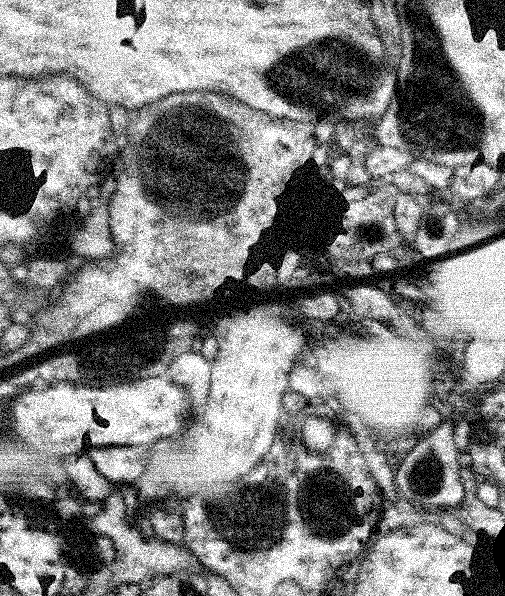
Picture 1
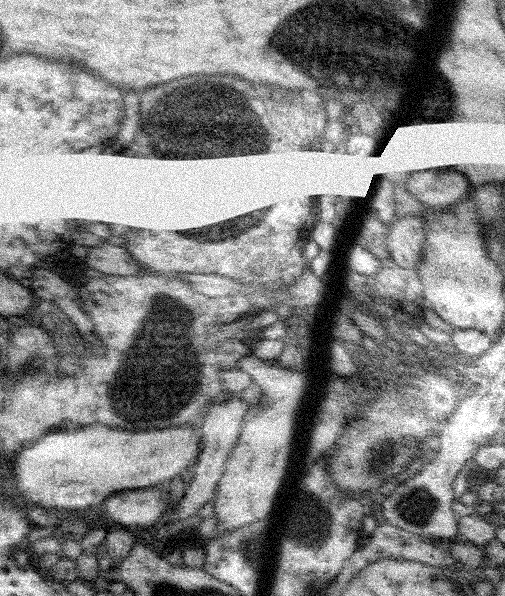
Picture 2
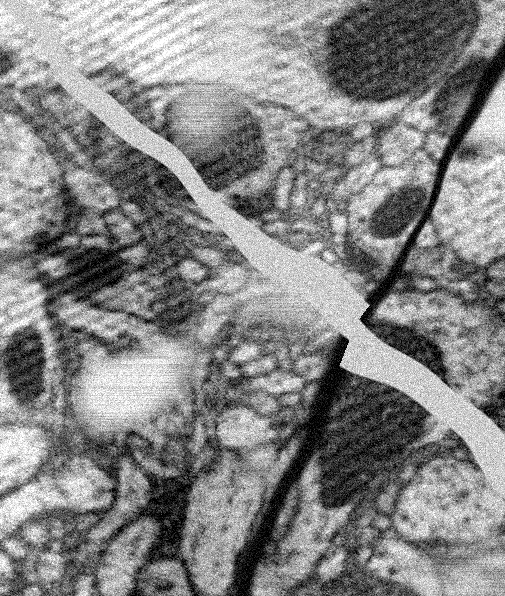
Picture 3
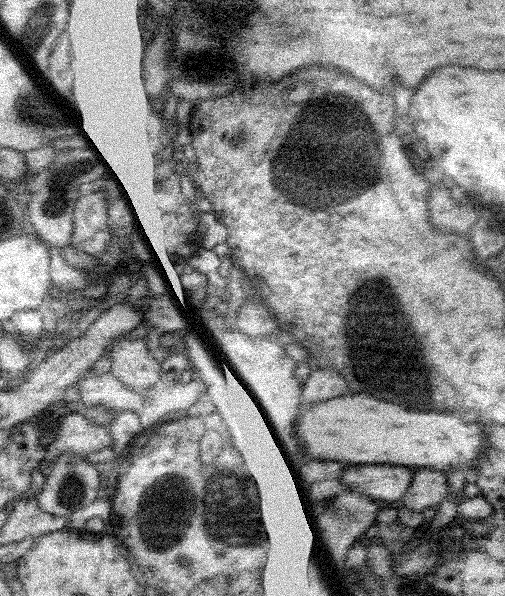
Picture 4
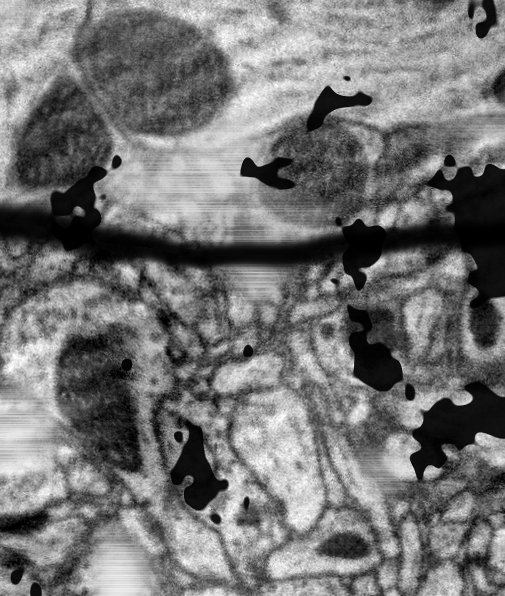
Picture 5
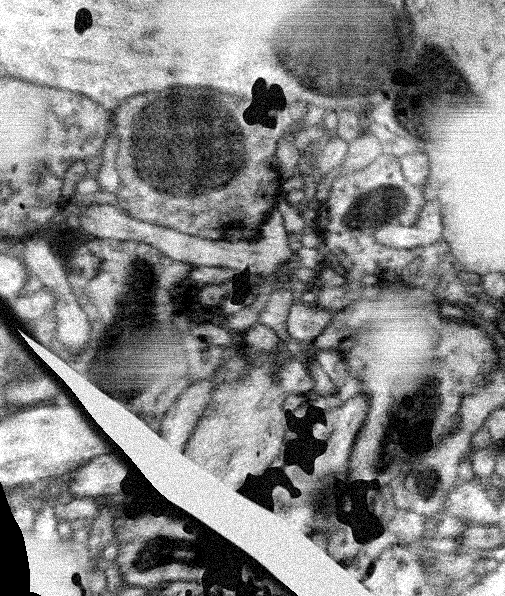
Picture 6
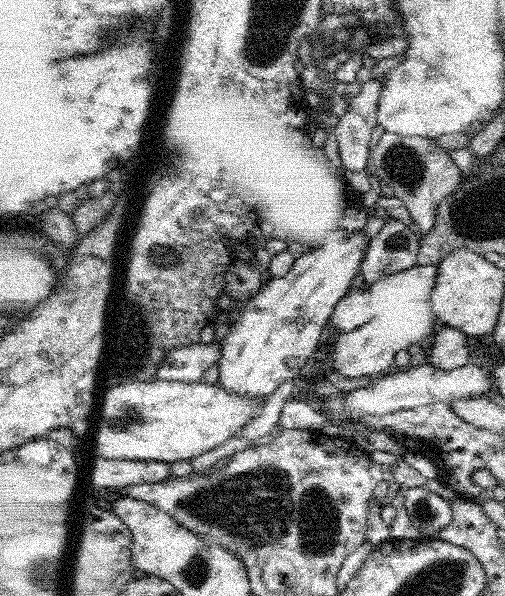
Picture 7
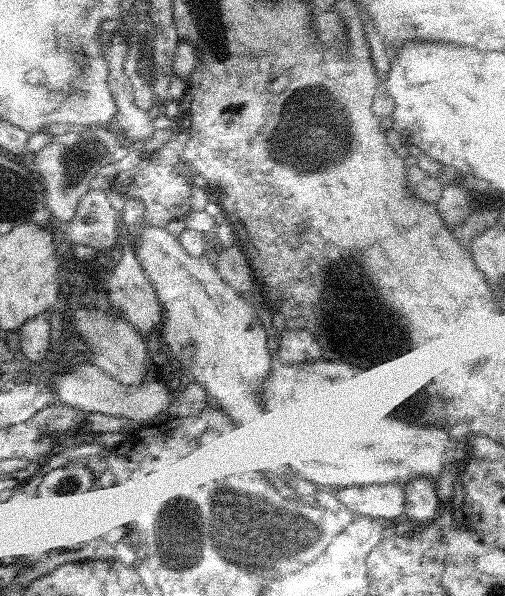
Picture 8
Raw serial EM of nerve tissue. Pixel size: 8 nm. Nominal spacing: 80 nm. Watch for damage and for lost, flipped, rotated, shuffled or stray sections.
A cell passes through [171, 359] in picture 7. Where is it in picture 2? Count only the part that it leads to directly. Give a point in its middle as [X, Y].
[222, 426]

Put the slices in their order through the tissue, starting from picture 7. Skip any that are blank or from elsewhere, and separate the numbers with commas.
7, 8, 4, 1, 2, 6, 5, 3

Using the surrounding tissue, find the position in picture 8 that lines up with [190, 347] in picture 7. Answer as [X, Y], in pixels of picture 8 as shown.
[289, 321]

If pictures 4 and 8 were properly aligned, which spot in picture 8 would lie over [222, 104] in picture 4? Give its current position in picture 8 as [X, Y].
[214, 94]

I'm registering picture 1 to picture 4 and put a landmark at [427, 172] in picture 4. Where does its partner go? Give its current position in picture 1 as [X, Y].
[102, 188]

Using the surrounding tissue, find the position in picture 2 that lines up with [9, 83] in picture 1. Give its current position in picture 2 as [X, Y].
[20, 58]

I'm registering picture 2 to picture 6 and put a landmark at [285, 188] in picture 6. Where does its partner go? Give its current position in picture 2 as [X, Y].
[313, 222]

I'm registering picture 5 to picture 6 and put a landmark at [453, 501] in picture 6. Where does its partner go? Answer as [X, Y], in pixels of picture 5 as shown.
[43, 483]

